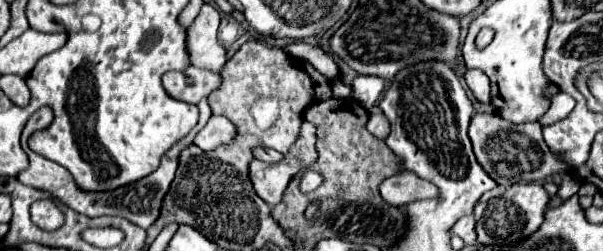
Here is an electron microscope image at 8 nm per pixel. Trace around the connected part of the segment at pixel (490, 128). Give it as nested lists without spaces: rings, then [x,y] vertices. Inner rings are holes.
[[[491,112],[491,114],[473,114],[469,124],[469,138],[473,142],[477,162],[499,186],[511,186],[521,180],[539,182],[549,178],[551,174],[573,172],[573,168],[563,158],[559,158],[549,150],[541,130],[543,126],[539,122],[507,124],[505,120],[499,120],[499,116]]]

